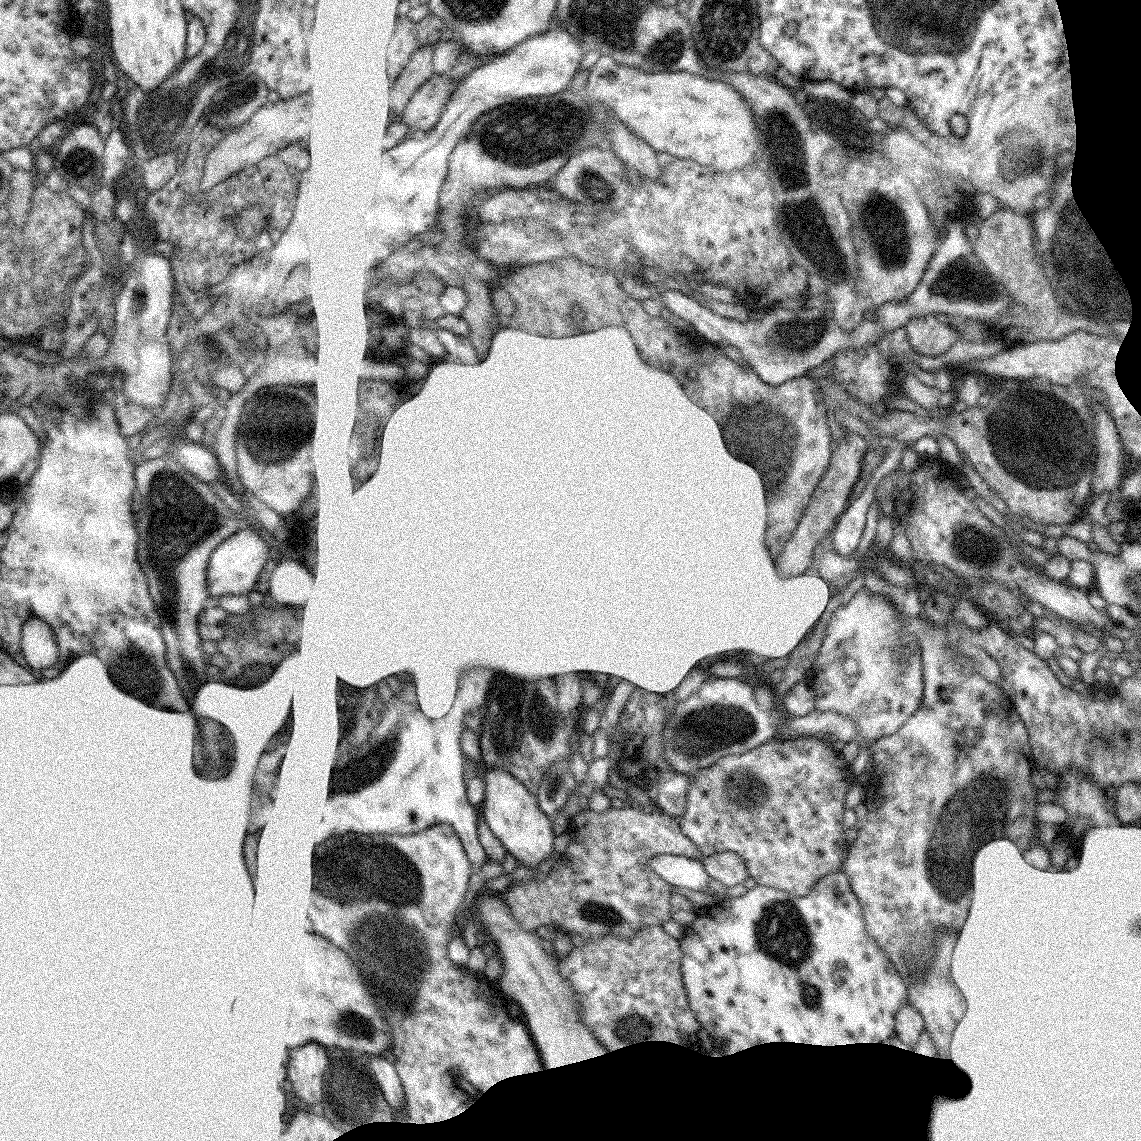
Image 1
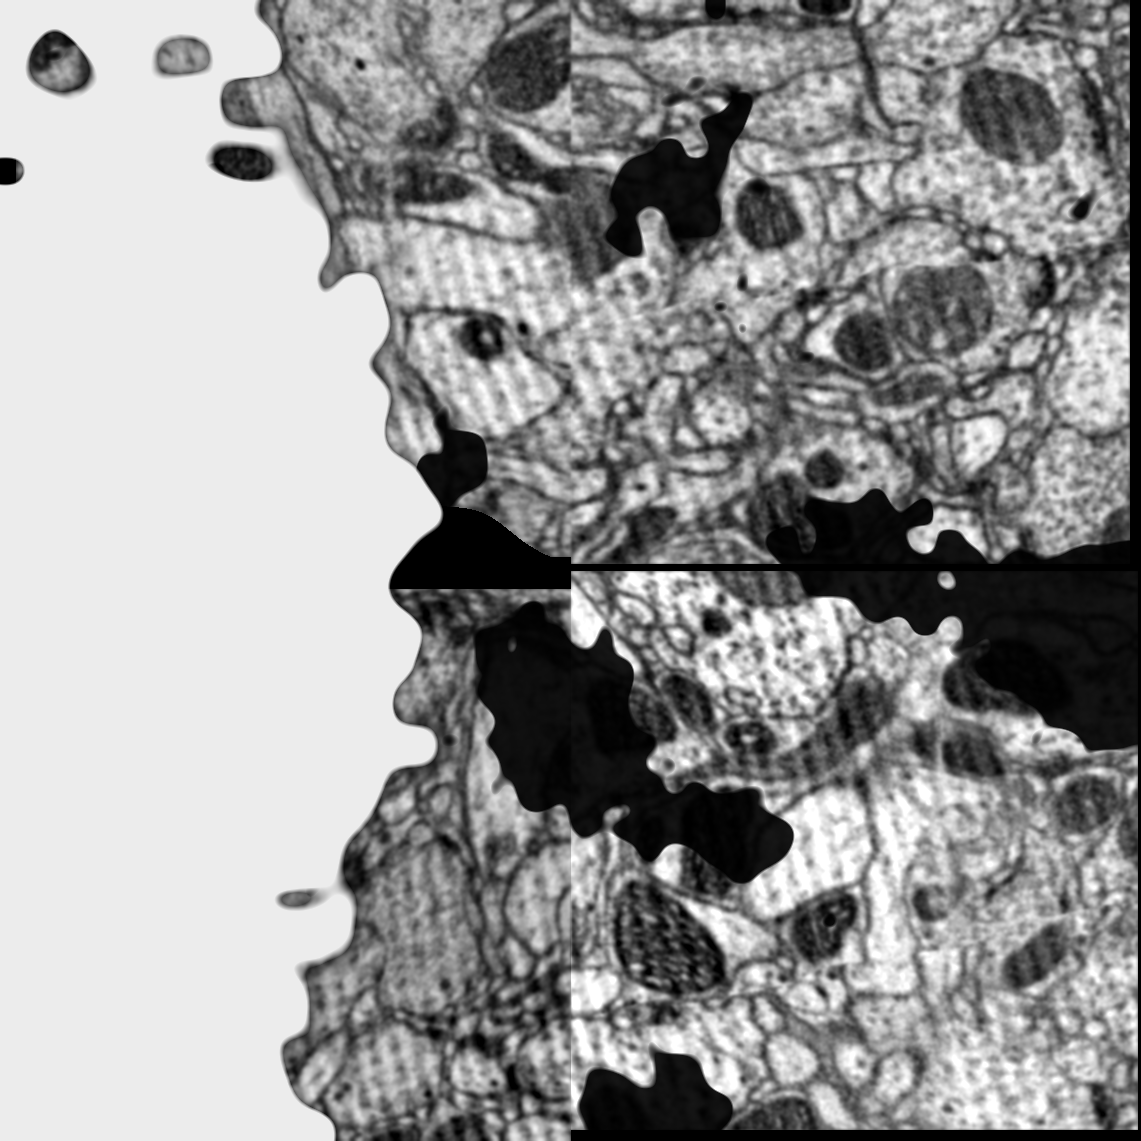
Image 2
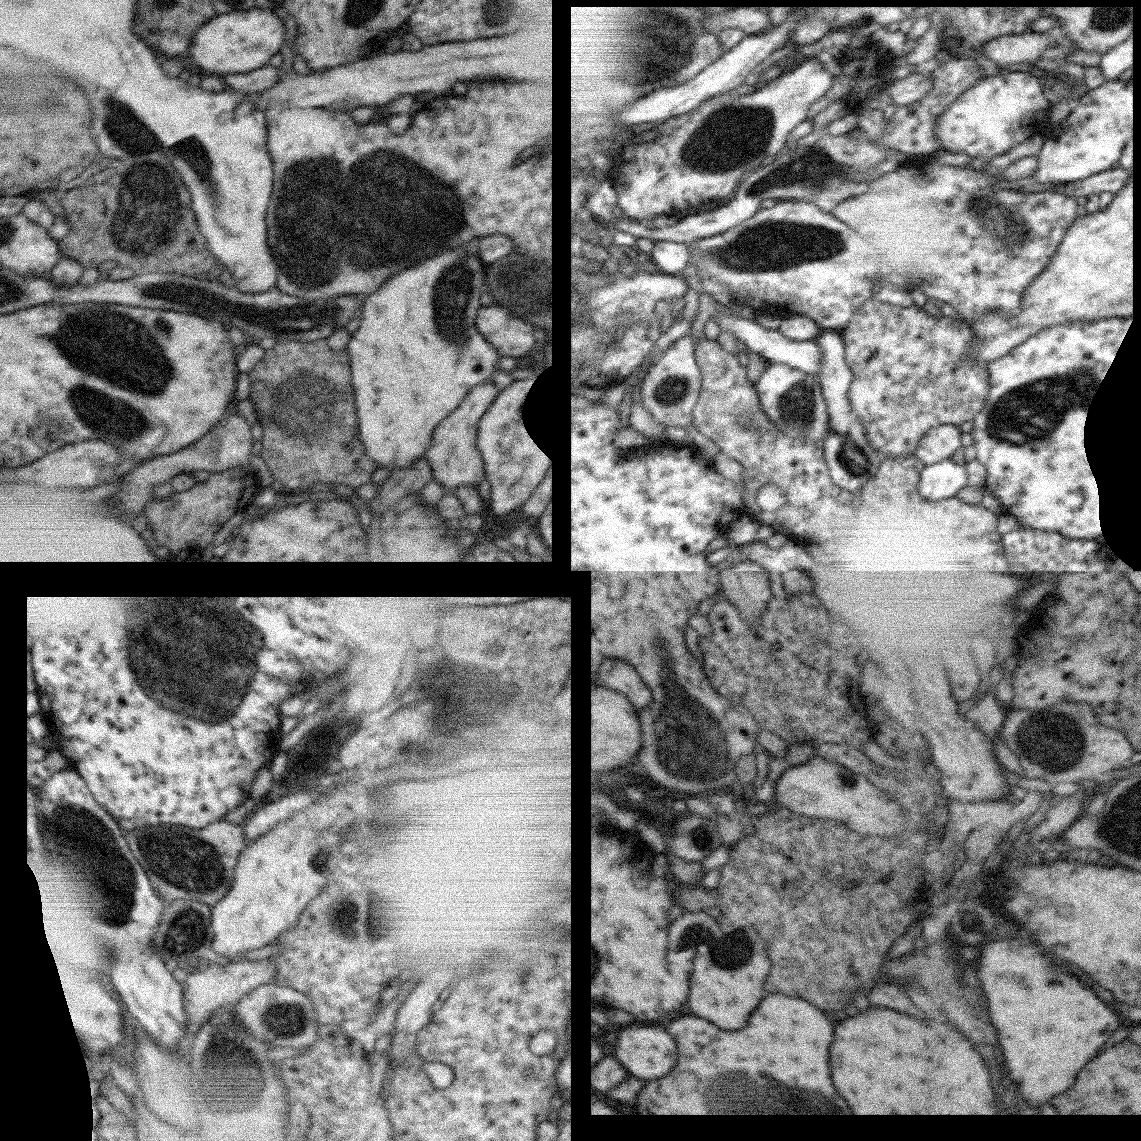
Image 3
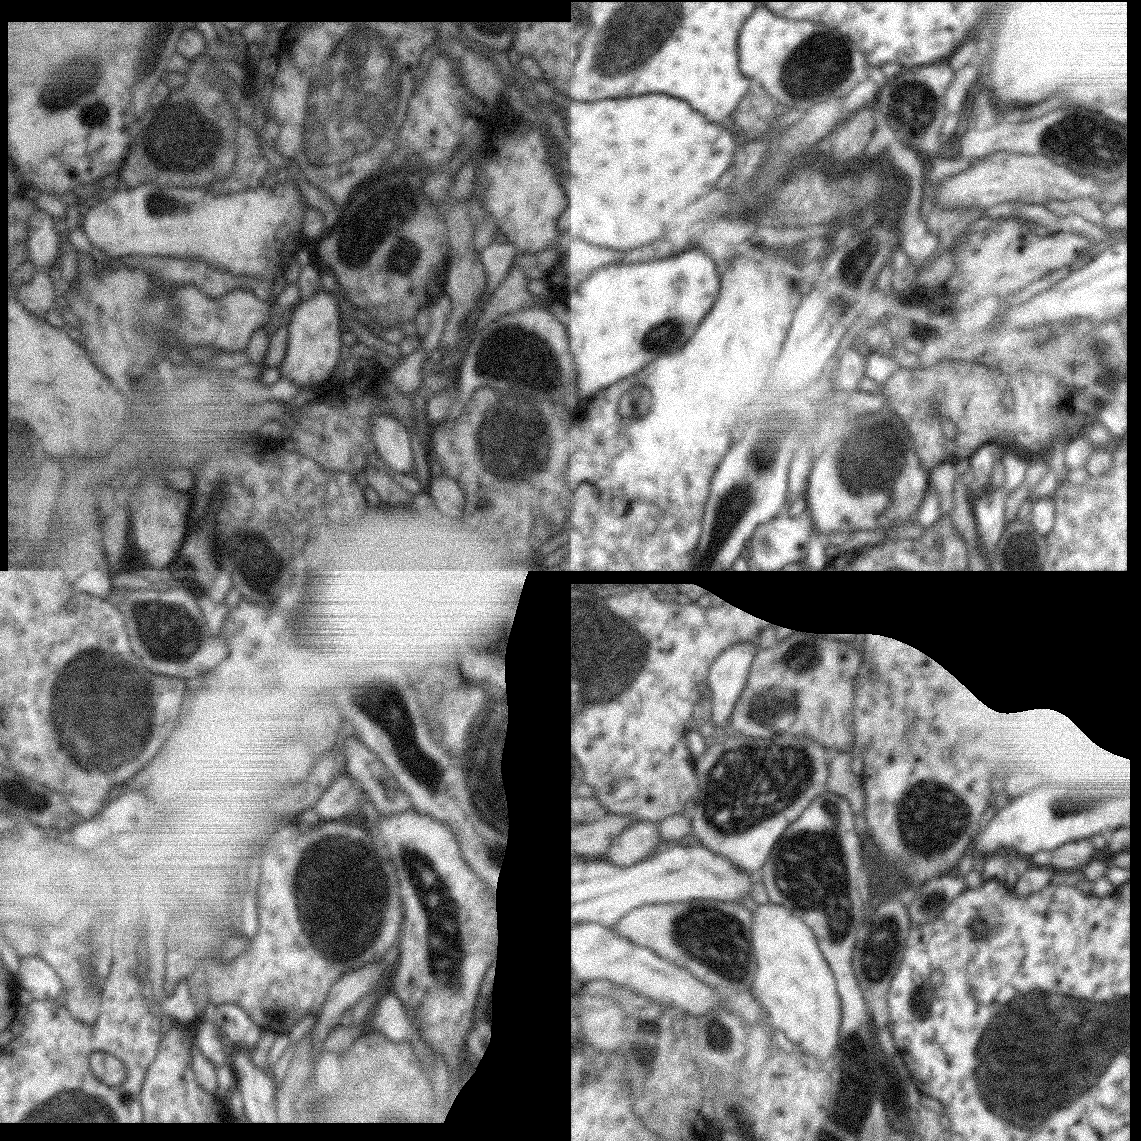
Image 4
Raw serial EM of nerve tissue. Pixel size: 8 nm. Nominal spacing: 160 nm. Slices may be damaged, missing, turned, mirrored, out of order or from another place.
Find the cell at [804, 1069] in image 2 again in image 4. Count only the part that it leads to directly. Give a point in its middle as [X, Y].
[633, 844]

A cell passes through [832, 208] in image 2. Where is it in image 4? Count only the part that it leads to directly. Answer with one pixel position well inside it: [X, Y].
[22, 941]

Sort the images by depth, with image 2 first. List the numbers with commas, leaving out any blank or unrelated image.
2, 4, 1, 3

